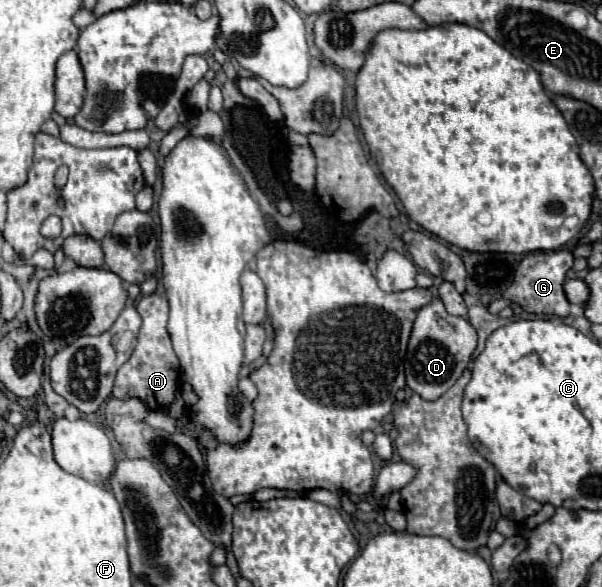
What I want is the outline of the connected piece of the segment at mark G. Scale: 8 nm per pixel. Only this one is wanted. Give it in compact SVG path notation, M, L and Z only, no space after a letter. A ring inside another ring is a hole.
M554 250L554 252L524 256L516 268L514 282L504 290L502 298L522 306L522 310L530 314L556 314L562 318L568 316L570 302L564 294L564 278L566 278L566 272L572 268L572 262L574 262L574 256L570 250Z

